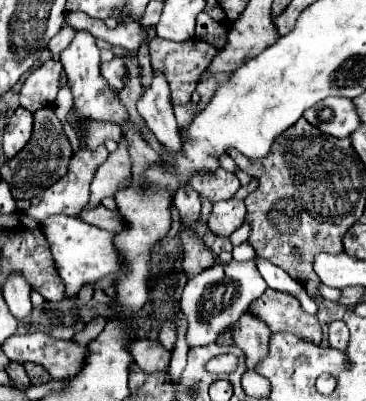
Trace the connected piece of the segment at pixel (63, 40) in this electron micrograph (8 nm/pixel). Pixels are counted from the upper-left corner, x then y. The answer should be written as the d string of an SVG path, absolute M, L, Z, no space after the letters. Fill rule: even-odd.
M63 25L61 27L61 31L49 41L49 45L47 45L47 49L53 53L53 55L57 55L57 53L61 53L71 41L73 41L73 37L75 37L75 33L77 33L77 29L73 29L71 25Z

